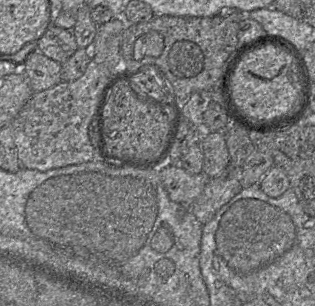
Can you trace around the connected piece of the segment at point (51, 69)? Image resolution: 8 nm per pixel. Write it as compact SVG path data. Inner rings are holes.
M34 50L17 68L25 74L33 92L39 92L62 81L61 64L40 51Z

